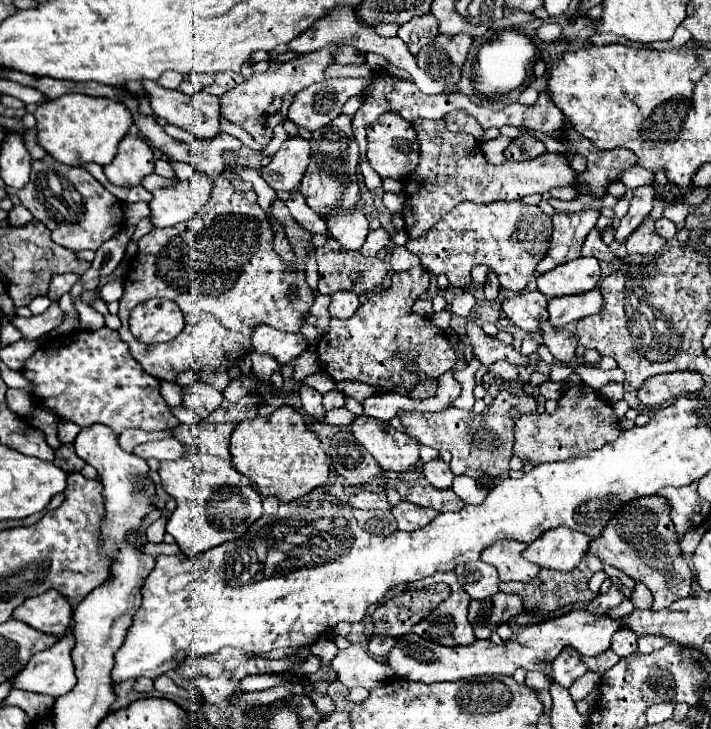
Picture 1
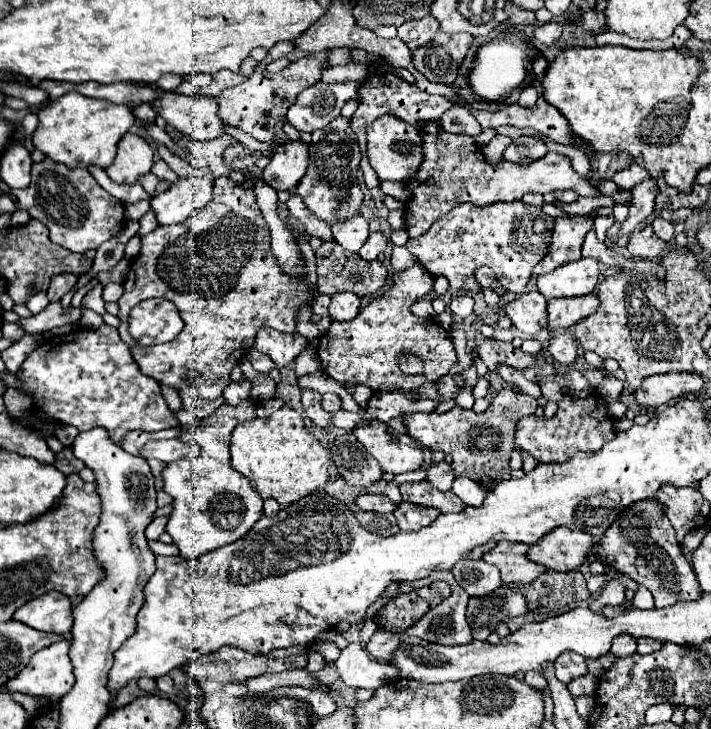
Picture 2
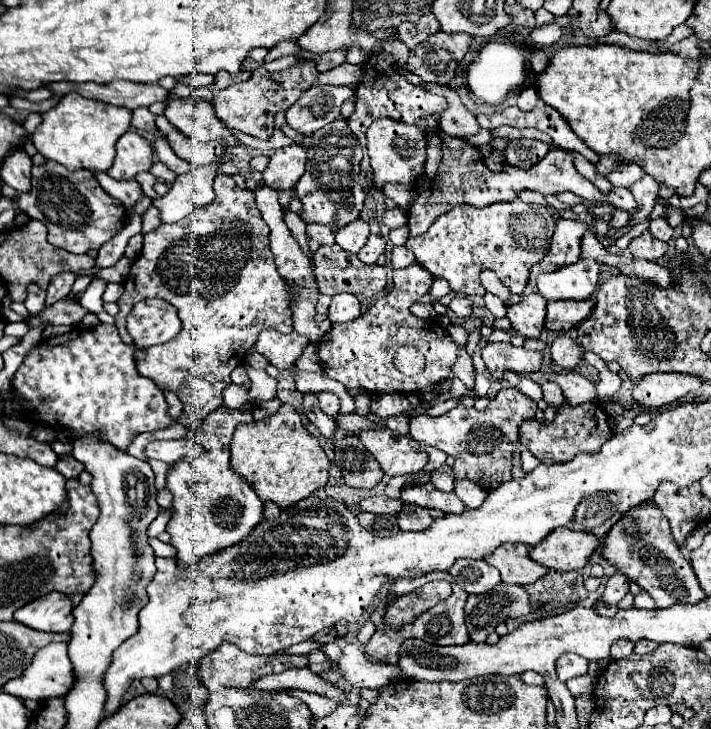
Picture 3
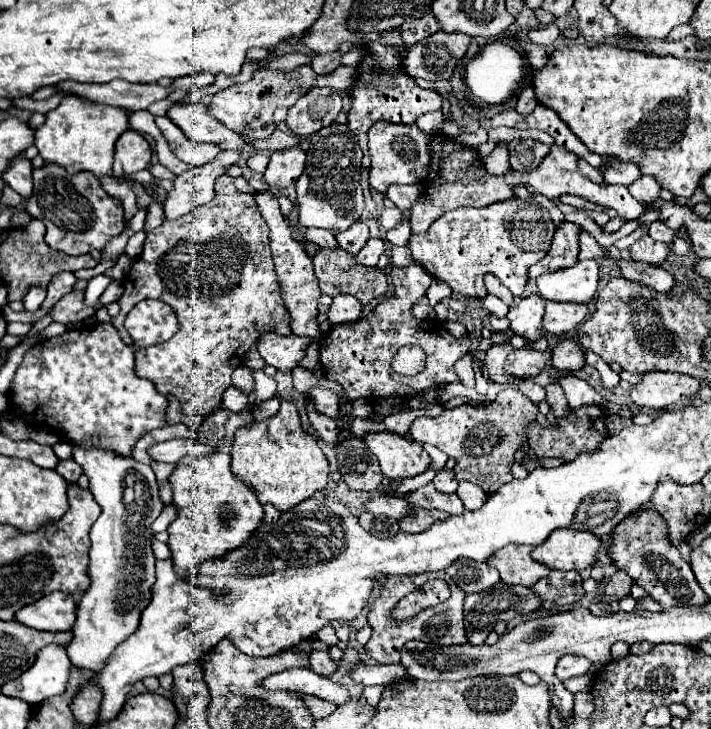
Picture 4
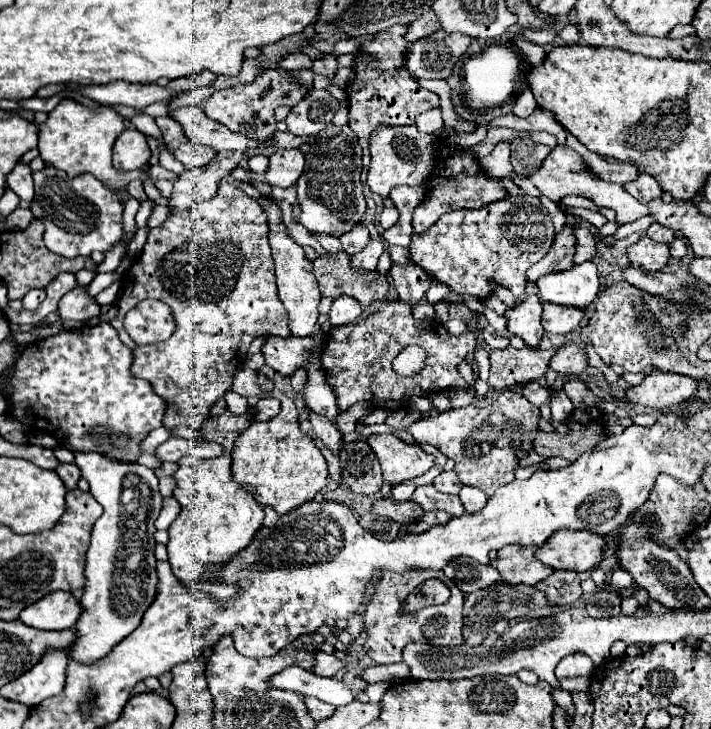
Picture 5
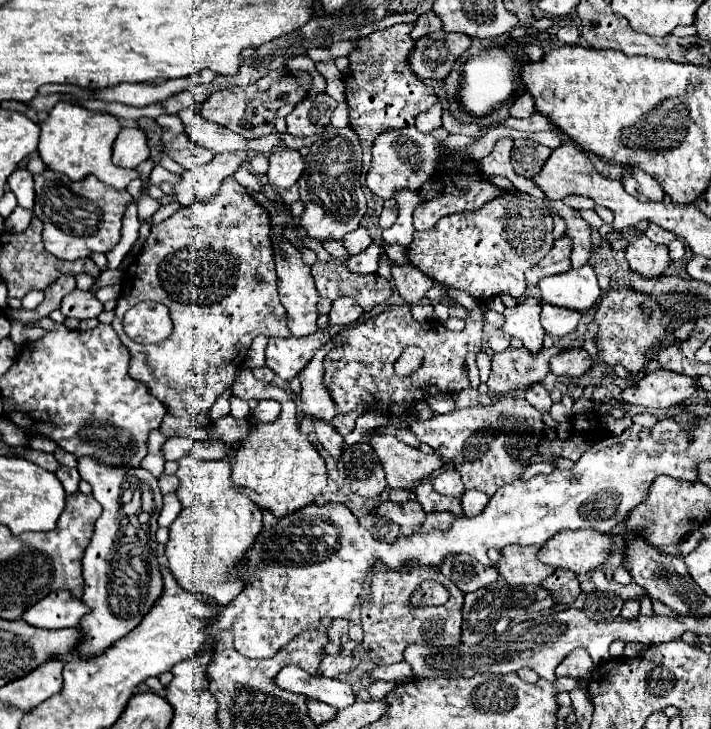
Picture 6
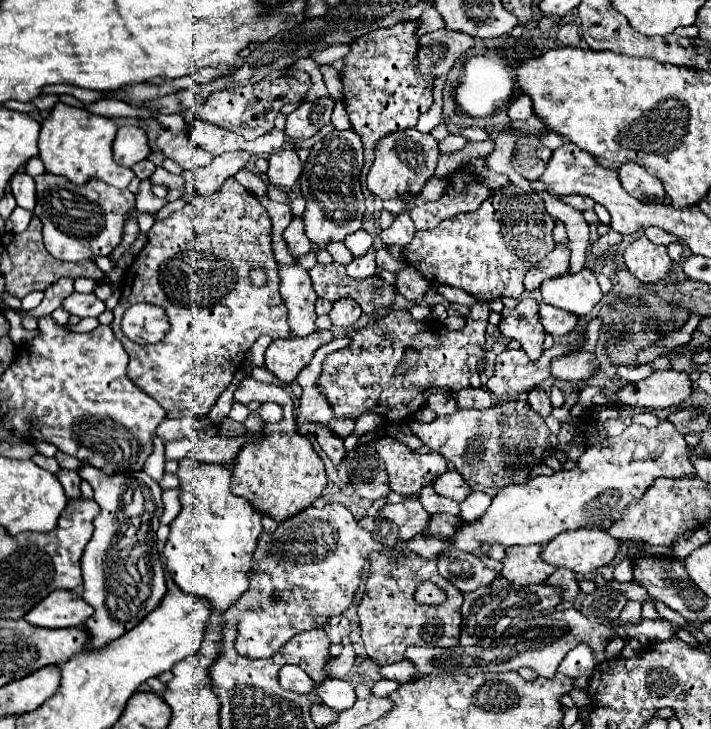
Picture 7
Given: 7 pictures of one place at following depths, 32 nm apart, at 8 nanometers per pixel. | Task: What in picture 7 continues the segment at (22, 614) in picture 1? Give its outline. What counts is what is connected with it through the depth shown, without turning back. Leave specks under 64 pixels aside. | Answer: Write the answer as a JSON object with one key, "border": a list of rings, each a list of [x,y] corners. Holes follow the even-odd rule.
{"border":[[[56,590],[38,602],[24,620],[40,628],[72,628],[80,626],[90,614],[92,608],[80,596],[70,590]]]}

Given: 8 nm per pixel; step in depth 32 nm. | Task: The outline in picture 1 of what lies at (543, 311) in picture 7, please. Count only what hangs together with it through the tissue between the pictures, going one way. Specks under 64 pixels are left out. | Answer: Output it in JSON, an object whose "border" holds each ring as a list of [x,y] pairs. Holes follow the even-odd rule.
{"border":[[[592,288],[582,294],[572,294],[572,296],[558,296],[550,298],[550,322],[554,326],[568,326],[570,322],[576,322],[584,316],[598,314],[604,306],[604,296],[600,288]]]}

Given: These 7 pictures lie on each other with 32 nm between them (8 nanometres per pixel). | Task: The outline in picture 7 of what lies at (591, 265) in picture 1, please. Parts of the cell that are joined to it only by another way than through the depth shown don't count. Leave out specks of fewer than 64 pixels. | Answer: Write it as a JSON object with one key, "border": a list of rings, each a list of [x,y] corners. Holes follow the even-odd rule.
{"border":[[[582,268],[576,274],[564,274],[548,278],[540,286],[546,304],[562,308],[566,312],[586,316],[602,300],[602,290],[590,268]]]}

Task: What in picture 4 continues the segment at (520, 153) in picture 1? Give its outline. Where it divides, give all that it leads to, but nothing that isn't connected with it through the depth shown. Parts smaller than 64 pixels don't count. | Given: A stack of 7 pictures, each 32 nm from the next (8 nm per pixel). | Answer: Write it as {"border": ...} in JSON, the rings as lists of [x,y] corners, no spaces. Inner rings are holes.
{"border":[[[512,140],[508,142],[508,152],[510,152],[510,164],[514,170],[534,170],[538,162],[550,152],[550,146],[536,142],[536,140]]]}

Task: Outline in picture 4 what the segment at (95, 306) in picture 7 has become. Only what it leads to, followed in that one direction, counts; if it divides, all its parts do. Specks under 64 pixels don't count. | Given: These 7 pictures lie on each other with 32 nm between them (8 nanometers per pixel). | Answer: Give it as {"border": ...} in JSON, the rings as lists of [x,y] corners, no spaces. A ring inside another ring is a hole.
{"border":[[[72,292],[66,298],[62,298],[60,302],[56,302],[56,306],[48,312],[48,316],[54,322],[62,322],[62,324],[76,324],[82,322],[84,318],[92,316],[94,310],[82,304],[82,292]]]}

